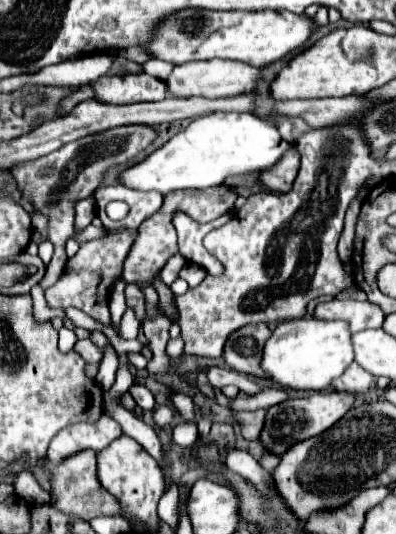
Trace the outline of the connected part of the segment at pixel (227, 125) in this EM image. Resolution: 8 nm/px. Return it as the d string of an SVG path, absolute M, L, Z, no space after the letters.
M213 112L195 118L187 128L175 134L165 146L157 148L139 164L125 168L119 182L139 192L173 192L185 188L209 188L225 184L229 176L253 176L273 166L285 150L295 144L289 120L263 120L247 112Z

